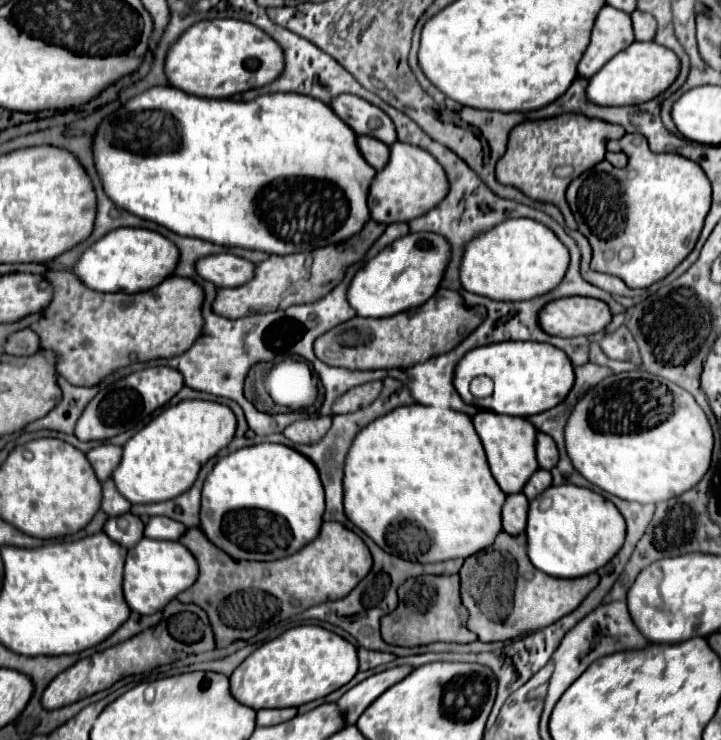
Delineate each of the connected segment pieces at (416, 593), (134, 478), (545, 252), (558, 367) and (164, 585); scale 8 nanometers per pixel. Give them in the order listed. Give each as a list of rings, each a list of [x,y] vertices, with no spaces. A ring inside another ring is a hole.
[[[420,575],[410,577],[404,585],[398,587],[398,607],[394,613],[384,615],[380,621],[382,625],[382,639],[390,645],[402,647],[416,647],[428,645],[434,641],[448,641],[448,643],[472,643],[478,637],[466,629],[468,613],[460,603],[460,577],[458,575]]]
[[[180,401],[158,413],[144,429],[124,445],[122,461],[112,479],[120,495],[130,503],[168,501],[192,487],[200,467],[224,449],[236,431],[236,417],[230,407],[214,401]]]
[[[506,219],[492,229],[474,235],[466,245],[460,261],[460,283],[466,291],[496,301],[524,301],[548,293],[568,269],[568,249],[540,221]]]
[[[502,341],[496,345],[476,347],[468,351],[454,369],[454,387],[464,403],[514,417],[530,417],[534,413],[556,407],[566,399],[572,383],[574,371],[568,355],[552,345],[534,341]],[[478,375],[486,375],[494,381],[494,393],[486,399],[476,399],[470,393],[470,381]]]
[[[140,539],[140,543],[128,549],[126,567],[124,567],[124,599],[128,607],[140,615],[152,615],[162,611],[168,601],[178,593],[186,591],[198,577],[198,563],[192,553],[178,541],[156,541]]]

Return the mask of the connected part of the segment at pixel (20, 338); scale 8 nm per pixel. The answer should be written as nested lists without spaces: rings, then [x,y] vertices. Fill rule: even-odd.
[[[22,329],[6,337],[2,343],[2,349],[6,355],[32,355],[36,353],[38,347],[38,337],[32,329]]]

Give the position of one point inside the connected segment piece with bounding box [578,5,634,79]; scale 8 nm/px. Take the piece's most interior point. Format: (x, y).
(612, 32)

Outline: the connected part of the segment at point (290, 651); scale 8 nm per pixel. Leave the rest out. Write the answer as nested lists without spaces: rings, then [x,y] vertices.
[[[300,625],[252,651],[230,675],[236,701],[252,709],[300,707],[346,685],[358,673],[356,647],[318,625]]]

